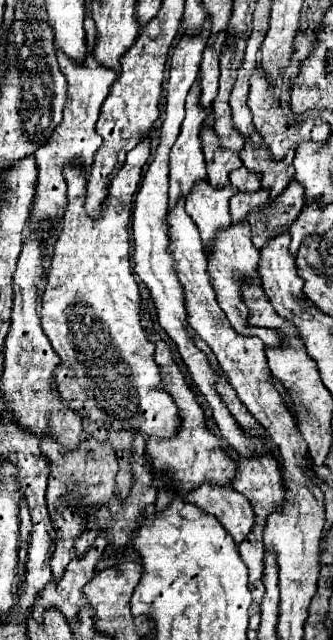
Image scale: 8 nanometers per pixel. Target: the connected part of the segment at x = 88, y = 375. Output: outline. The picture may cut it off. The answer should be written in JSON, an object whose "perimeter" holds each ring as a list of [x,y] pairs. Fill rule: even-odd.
{"perimeter":[[[143,139],[127,153],[125,165],[111,183],[103,217],[97,221],[89,219],[83,209],[85,171],[79,165],[65,167],[69,203],[55,241],[51,267],[47,269],[47,287],[41,297],[41,327],[61,359],[61,365],[55,369],[57,391],[69,401],[71,409],[83,415],[83,429],[111,443],[115,449],[119,461],[115,495],[119,501],[127,499],[133,483],[131,441],[135,435],[163,441],[175,437],[181,429],[177,405],[161,387],[155,347],[143,327],[141,291],[129,261],[131,207],[147,159],[149,139]],[[69,391],[73,391],[71,399]]]}

